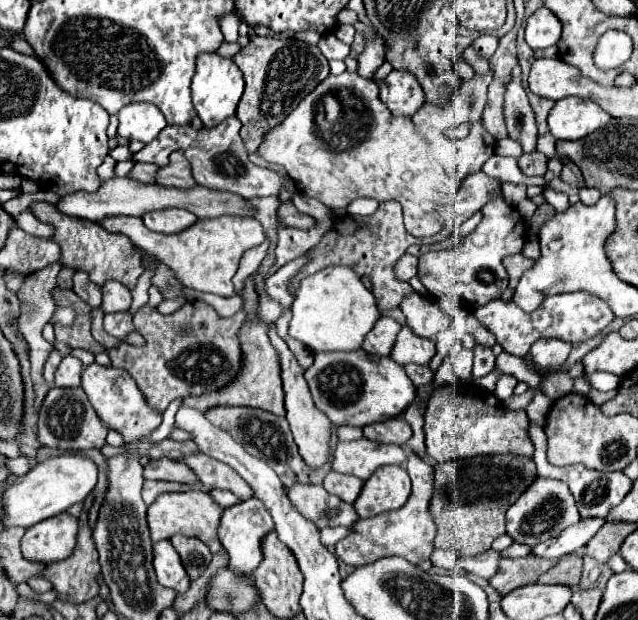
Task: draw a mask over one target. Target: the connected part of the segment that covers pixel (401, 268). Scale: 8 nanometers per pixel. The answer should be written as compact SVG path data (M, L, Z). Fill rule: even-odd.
M405 253L395 265L395 273L398 279L409 281L418 275L418 258Z

